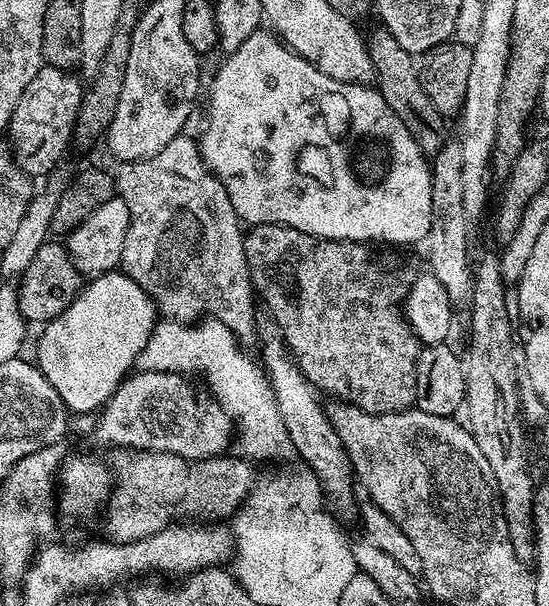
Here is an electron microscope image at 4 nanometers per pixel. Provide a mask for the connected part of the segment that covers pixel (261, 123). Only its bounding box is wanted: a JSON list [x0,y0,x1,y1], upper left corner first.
[197,30,432,246]

